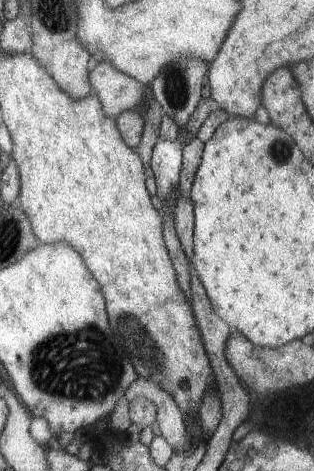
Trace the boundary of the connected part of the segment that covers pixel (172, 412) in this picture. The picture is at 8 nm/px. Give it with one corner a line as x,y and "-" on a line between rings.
144,377
136,378
124,392
123,395
127,401
132,401
136,397
144,397
155,405
156,423
166,443
170,445
174,454
182,454
190,452
190,439
186,437
188,426
186,418
178,405
174,403
174,399
154,381
144,379

